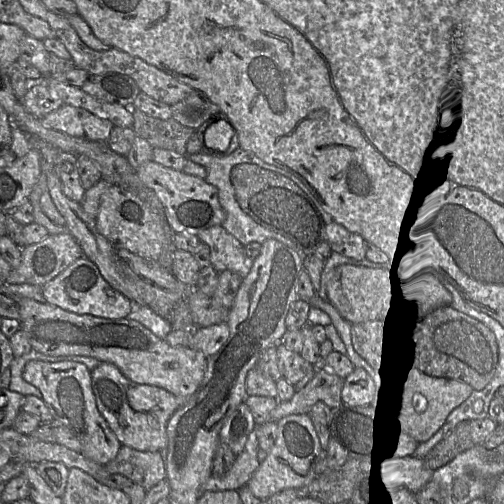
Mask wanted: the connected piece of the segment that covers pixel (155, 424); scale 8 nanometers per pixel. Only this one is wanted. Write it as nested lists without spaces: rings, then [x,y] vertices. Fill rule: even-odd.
[[[101,362],[91,370],[91,376],[97,408],[122,445],[150,452],[162,451],[167,447],[168,421],[187,398],[176,396],[155,385],[134,383],[117,366],[108,362]],[[129,387],[135,391],[139,411],[134,410],[128,402]]]

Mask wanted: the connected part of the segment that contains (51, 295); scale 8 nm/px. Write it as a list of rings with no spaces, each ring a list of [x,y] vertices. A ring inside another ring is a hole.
[[[84,255],[43,285],[43,295],[47,303],[64,310],[110,319],[126,318],[135,306],[105,280],[99,268]]]

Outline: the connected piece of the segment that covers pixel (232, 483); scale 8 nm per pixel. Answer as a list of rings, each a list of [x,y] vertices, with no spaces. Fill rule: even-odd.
[[[256,428],[249,434],[243,450],[236,456],[231,468],[222,476],[211,476],[204,491],[239,490],[245,486],[259,466]]]

